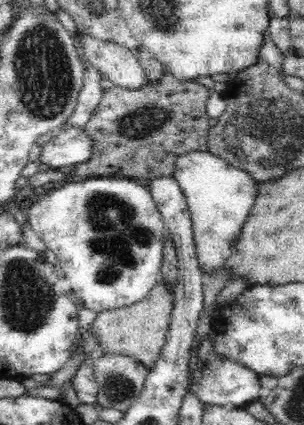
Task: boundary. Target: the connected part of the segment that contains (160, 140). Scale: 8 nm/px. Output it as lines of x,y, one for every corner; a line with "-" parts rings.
165,73
158,81
144,84
135,90
113,85
103,90
102,101
90,121
84,125
84,132
94,142
94,151
88,161
68,167
76,177
136,177
147,182
155,178
171,177
175,163
183,153
208,150
208,136
213,121
208,117
206,104
211,91
200,80
182,80

